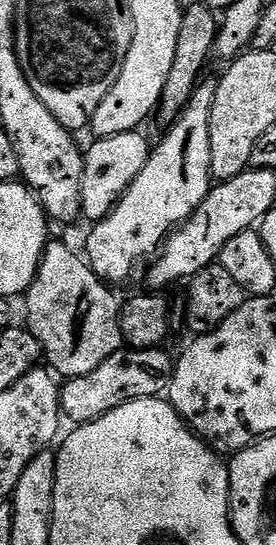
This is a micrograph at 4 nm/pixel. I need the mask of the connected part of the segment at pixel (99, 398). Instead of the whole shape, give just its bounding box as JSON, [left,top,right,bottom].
[62,348,175,425]

